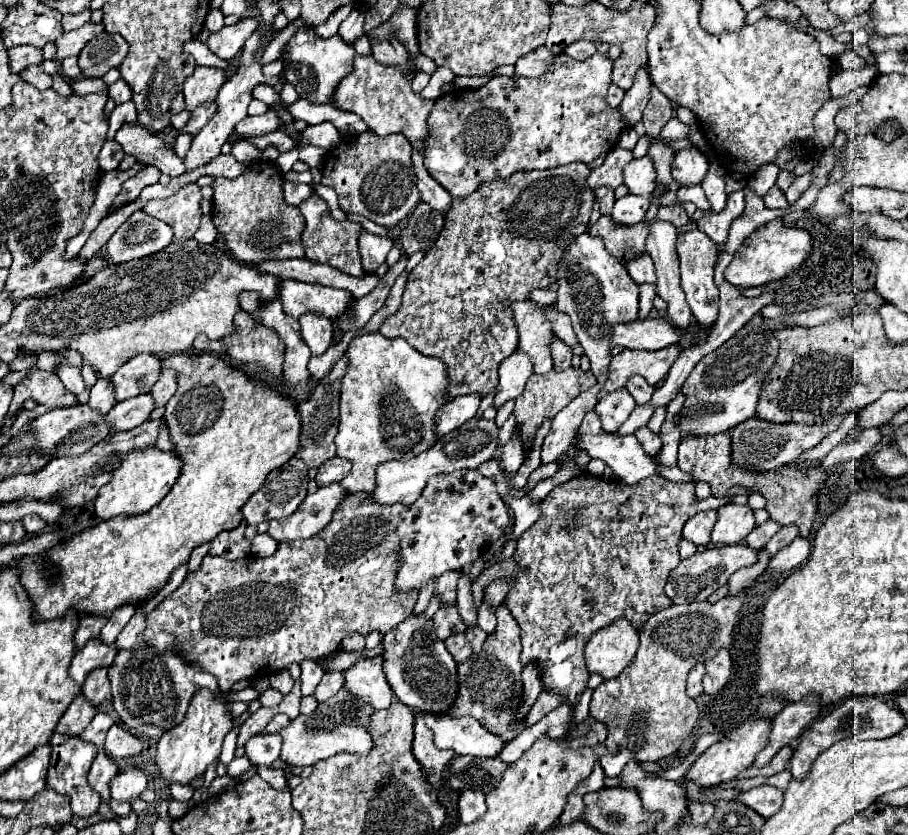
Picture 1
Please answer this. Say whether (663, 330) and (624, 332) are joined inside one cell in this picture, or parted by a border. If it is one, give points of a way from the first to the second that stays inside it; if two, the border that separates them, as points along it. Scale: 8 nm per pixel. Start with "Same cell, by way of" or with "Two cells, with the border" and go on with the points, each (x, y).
Same cell, by way of (645, 339)

